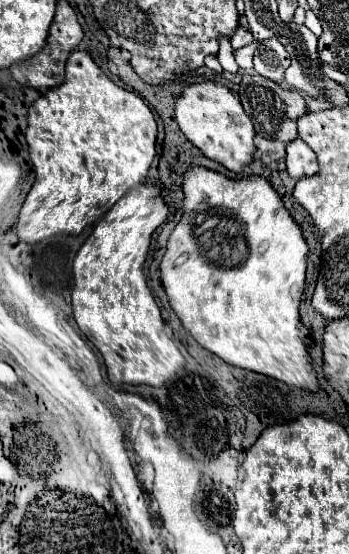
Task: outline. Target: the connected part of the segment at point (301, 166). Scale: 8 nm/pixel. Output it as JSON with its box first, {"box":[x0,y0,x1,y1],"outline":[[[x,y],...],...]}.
{"box":[286,137,318,179],"outline":[[[298,137],[286,147],[286,169],[292,179],[300,179],[304,175],[314,175],[318,171],[316,153]]]}

